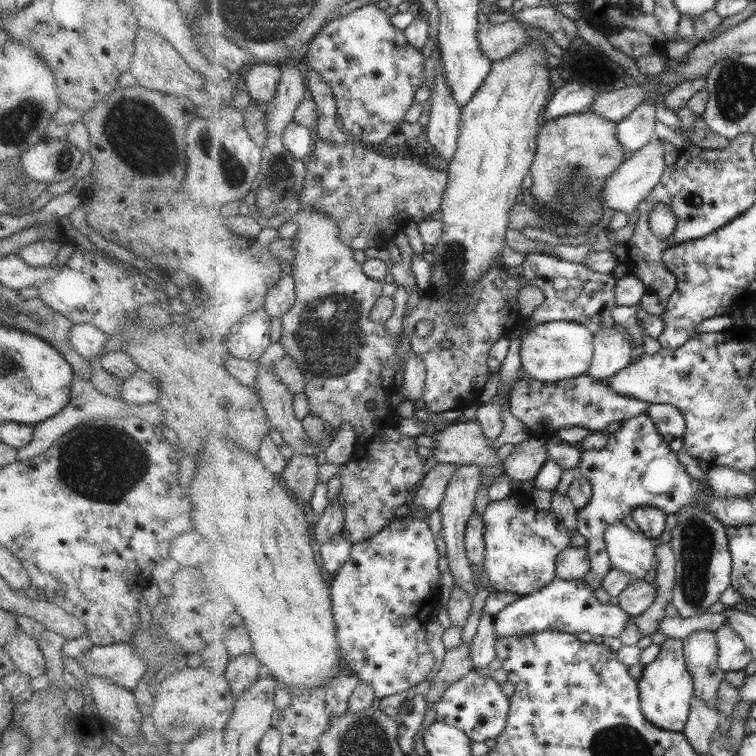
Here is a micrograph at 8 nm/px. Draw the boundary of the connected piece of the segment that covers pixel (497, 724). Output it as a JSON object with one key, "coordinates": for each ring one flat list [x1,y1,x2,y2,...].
{"coordinates":[[475,670,464,679,456,682,443,695,443,699,434,706,436,720,463,729,472,741,485,742,489,738,497,738,505,731,511,699,501,688,501,684,490,675,483,675]]}

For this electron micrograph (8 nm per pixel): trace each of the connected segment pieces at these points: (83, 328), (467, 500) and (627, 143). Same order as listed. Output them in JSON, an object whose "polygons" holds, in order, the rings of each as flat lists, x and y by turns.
{"polygons":[[[85,323,72,324,68,333,68,340,73,351,92,364,93,357,95,360,97,359,99,351,103,349,103,345,108,339,109,336,101,330]],[[477,464,457,467,443,497,443,503,439,504,441,516,439,525,441,525,442,537,446,543,447,559,453,574,453,582,467,591,471,597,475,596,477,588,473,583,473,570,471,570,471,562,467,554,466,530,469,518,475,513,475,500,477,500,477,490,480,488,480,471]],[[653,103,637,106,627,118,617,123,617,137,626,150,627,159,656,137,657,120,657,109]]]}

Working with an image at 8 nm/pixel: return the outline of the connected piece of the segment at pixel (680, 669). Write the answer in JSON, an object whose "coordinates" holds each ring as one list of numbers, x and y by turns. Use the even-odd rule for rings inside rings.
{"coordinates":[[668,637,661,644,655,660,643,667,639,684,642,709,647,719,659,728,683,733,696,696,693,675,687,668,684,640]]}

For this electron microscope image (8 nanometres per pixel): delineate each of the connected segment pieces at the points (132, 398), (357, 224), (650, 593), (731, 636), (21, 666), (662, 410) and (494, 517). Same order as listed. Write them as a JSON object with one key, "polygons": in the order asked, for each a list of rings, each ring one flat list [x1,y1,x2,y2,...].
{"polygons":[[[138,369,132,376,122,380,118,400,133,405,156,403,158,392,156,380,147,372]],[[353,137,345,144,317,140,307,160,307,179,301,208,317,208,341,226,341,240,354,250,385,250,411,220,428,218,441,210,447,190,448,171,419,164,409,154,397,152,393,158,375,152]],[[637,578,631,581,631,584,621,592,619,606,630,614,630,616,641,616,647,608,653,606,657,600,657,587,654,583,648,583,645,579]],[[723,625,717,633,720,650,719,667,725,672,745,670,754,656,735,629]],[[19,630,17,635,13,635,5,643,4,649,21,673,25,673,31,678,45,673,45,662,39,650,38,641,30,638,27,633]],[[653,404,647,411,648,416,655,422,657,428,667,443,682,438,686,432,685,416,669,404]],[[509,496,503,500,490,501,483,513,483,520,486,537,484,574,495,591,530,595,549,586,558,578,558,556,571,547,571,537,566,525,552,510,539,509,535,504,527,506,521,500]]]}

